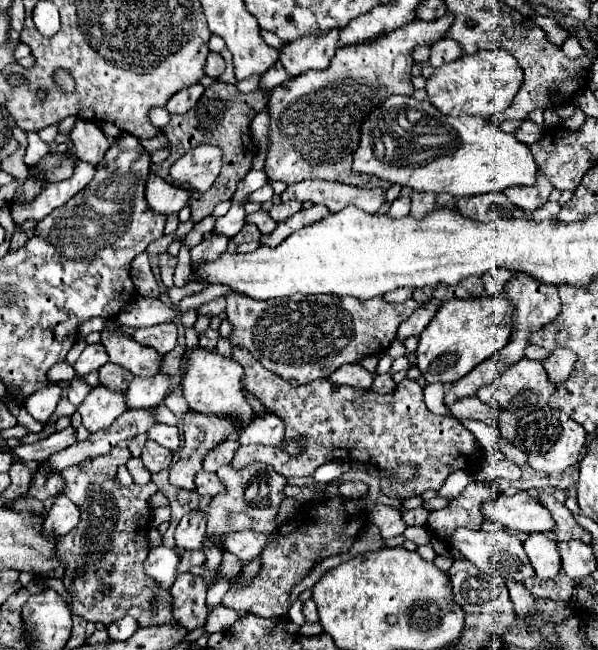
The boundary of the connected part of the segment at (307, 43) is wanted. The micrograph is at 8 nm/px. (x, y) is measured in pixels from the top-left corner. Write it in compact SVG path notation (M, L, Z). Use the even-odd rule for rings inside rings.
M338 30L320 38L300 38L282 48L280 64L284 66L288 78L296 78L308 70L326 70L336 52L336 42Z

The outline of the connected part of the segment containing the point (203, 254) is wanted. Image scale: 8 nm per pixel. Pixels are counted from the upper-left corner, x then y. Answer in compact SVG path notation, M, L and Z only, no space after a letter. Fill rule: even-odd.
M212 234L208 240L204 240L202 244L198 244L196 248L190 250L192 266L198 266L198 262L206 262L206 260L214 260L214 258L218 258L218 254L224 254L226 248L228 248L228 240L226 240L226 236Z

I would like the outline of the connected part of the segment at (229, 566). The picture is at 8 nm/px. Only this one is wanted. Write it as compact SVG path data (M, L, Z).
M226 552L226 554L222 556L222 564L218 566L218 574L224 574L224 576L232 578L232 576L236 576L238 572L240 572L240 562L238 562L238 558L236 558L234 554Z

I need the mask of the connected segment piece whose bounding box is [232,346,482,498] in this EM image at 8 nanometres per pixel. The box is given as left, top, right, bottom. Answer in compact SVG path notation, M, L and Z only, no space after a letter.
M240 346L232 348L232 358L244 368L244 388L284 420L286 440L294 442L298 436L308 440L306 448L298 456L290 456L276 446L240 446L232 460L236 470L250 462L264 462L284 478L312 476L314 470L328 460L344 460L346 456L348 460L374 464L378 470L390 474L396 466L412 462L418 466L418 474L412 482L390 484L390 478L382 480L382 492L386 496L410 498L420 496L428 488L440 490L448 474L460 468L470 470L472 454L476 454L476 458L482 454L480 446L476 450L476 438L472 432L468 432L456 418L436 416L426 408L423 389L414 380L402 380L392 394L336 386L326 378L302 386L290 386L286 380L270 374L270 370L266 370L248 350L240 350Z

